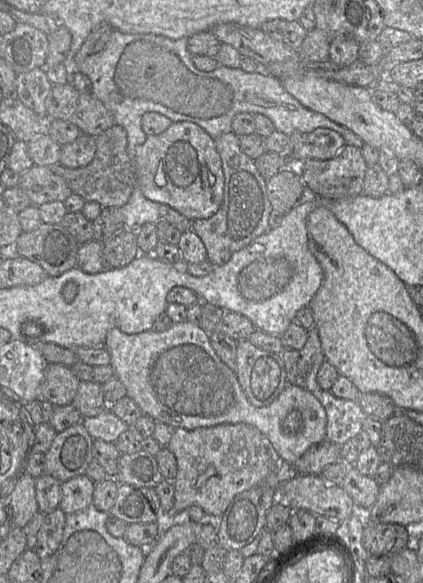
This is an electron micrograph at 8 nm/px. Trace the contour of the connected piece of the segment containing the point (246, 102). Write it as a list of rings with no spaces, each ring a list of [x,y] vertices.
[[[114,30],[105,48],[85,59],[78,67],[78,71],[91,80],[93,96],[112,114],[115,125],[125,129],[127,152],[134,166],[136,148],[147,138],[142,129],[142,118],[150,112],[160,113],[173,123],[193,122],[214,140],[233,131],[232,121],[237,114],[250,113],[268,117],[276,131],[290,137],[295,131],[308,134],[317,128],[328,128],[338,132],[347,145],[360,149],[364,145],[350,129],[303,106],[287,92],[280,79],[264,70],[248,73],[241,68],[223,65],[211,72],[198,70],[188,50],[188,39],[171,40],[160,35],[126,34]]]

